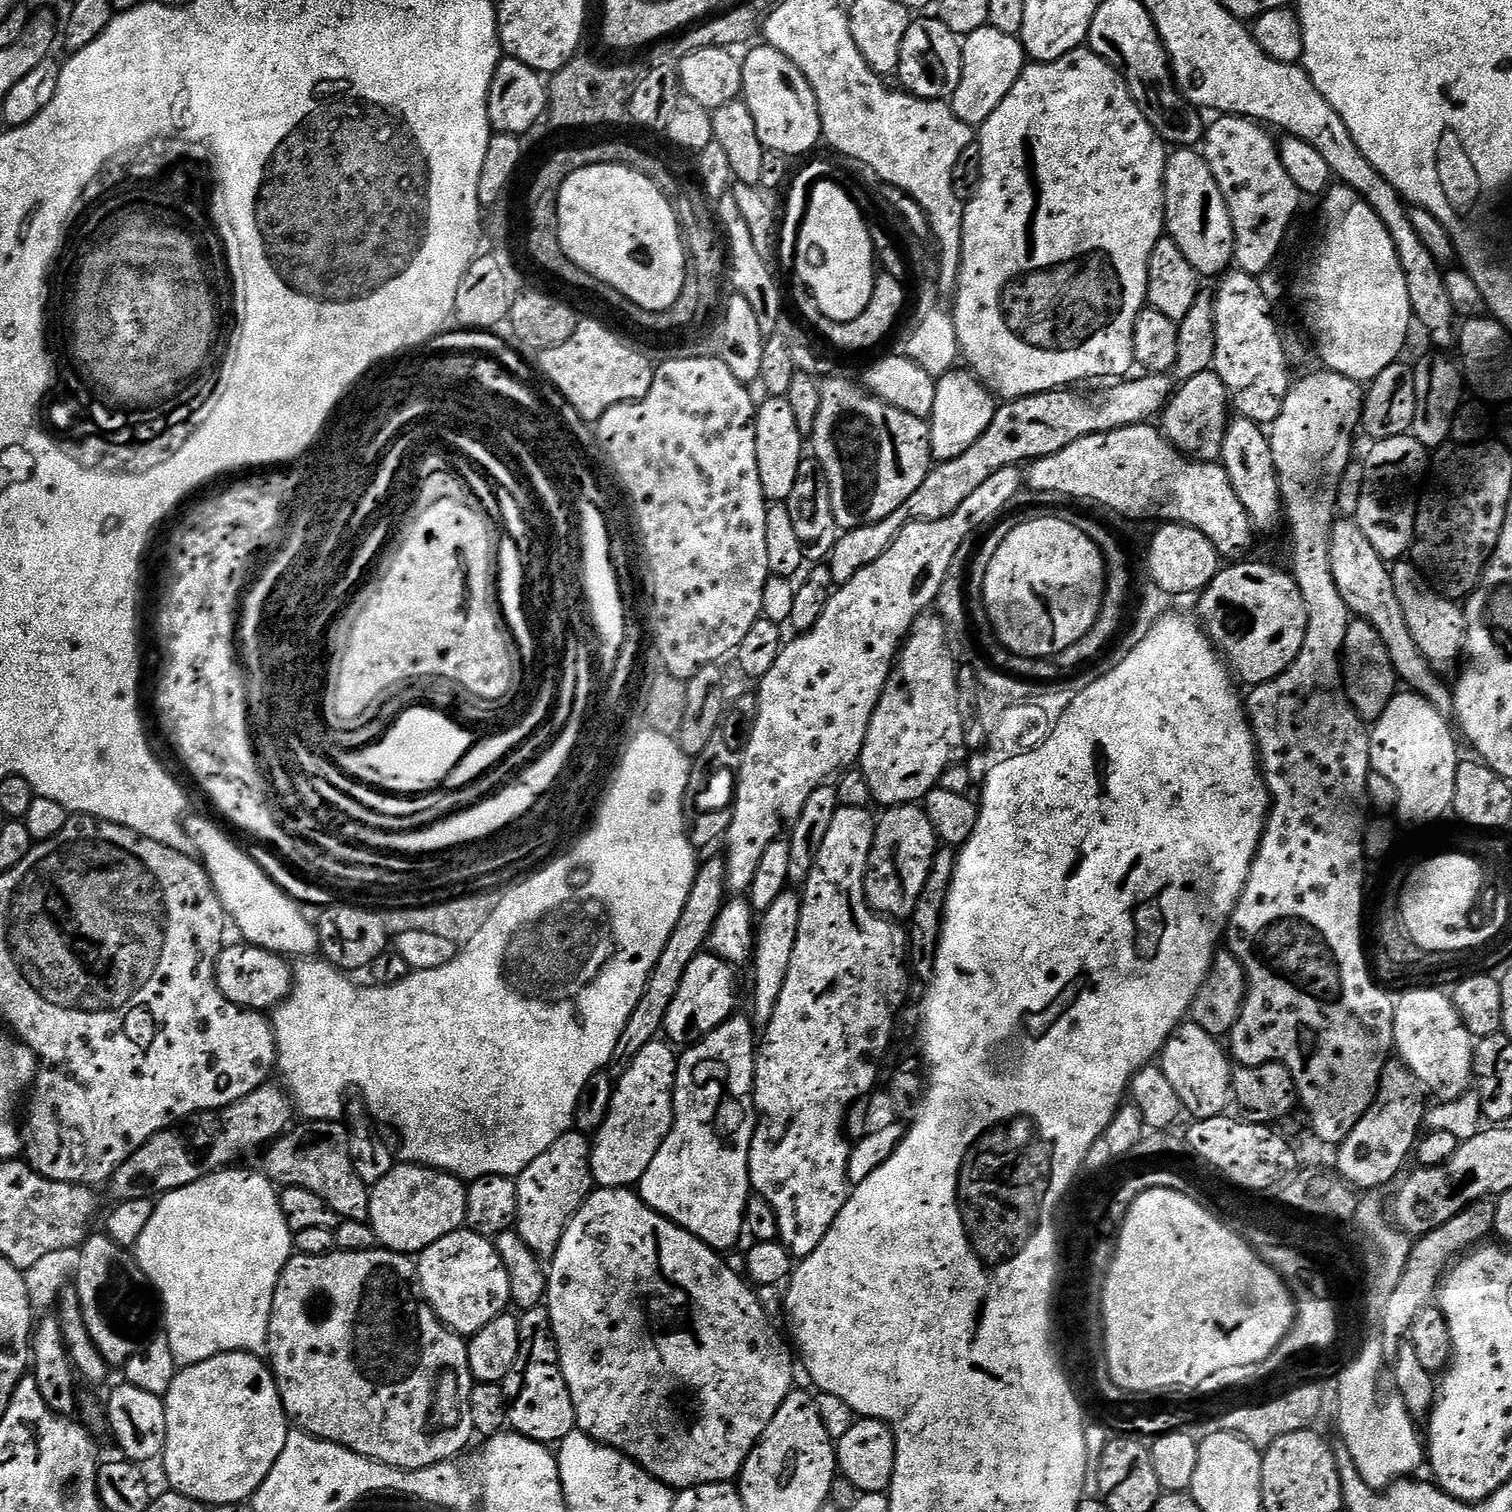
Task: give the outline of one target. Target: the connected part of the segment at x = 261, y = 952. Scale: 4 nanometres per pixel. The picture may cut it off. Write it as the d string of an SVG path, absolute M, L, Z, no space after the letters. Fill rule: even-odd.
M229 943L221 948L220 956L216 959L216 981L222 994L240 1008L251 1008L253 1012L275 1010L292 992L293 965L278 952L239 943Z

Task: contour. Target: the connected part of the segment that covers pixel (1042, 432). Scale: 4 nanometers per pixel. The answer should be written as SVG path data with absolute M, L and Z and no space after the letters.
M1203 299L1194 302L1192 314L1186 321L1186 331L1182 330L1178 334L1176 365L1170 374L1140 374L1137 380L1124 378L1109 383L1112 384L1109 388L1092 392L1089 396L1076 392L1080 390L1057 390L1040 392L1036 396L1017 396L1001 403L982 438L978 438L970 450L958 454L958 458L933 463L922 486L918 486L918 490L914 490L914 494L910 494L910 498L906 498L906 502L902 502L894 514L882 518L882 522L850 528L837 535L836 545L826 561L833 585L850 582L850 578L854 578L862 566L870 566L870 562L886 554L894 538L912 521L937 520L954 514L954 510L958 510L958 506L962 506L962 502L966 502L966 498L970 498L970 494L974 494L974 490L978 490L978 486L982 486L990 474L1058 454L1058 450L1070 446L1070 442L1078 442L1078 438L1083 436L1109 432L1131 424L1143 424L1159 417L1178 382L1194 378L1194 374L1202 374L1212 368L1216 353L1215 339L1196 340L1188 348L1188 332L1192 336L1204 336L1207 332L1209 335L1210 320L1204 317L1204 303Z

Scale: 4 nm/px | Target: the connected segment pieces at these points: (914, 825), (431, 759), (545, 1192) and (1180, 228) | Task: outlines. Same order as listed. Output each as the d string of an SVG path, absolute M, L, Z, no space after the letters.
M919 803L888 806L881 812L884 813L876 820L874 842L868 855L868 869L864 875L864 893L873 912L896 922L904 922L911 917L914 906L920 901L922 886L926 886L930 866L938 851L936 831L934 826L930 826L930 818Z
M408 706L405 709L377 744L361 752L345 750L338 756L339 764L348 768L348 772L356 772L356 776L364 776L364 780L388 784L388 788L424 788L424 784L440 780L440 776L460 760L460 752L474 743L474 736L462 725L455 724L447 711L431 706Z
M569 1130L545 1150L538 1154L526 1170L515 1177L518 1190L518 1214L514 1225L522 1242L534 1250L536 1257L542 1262L551 1261L562 1242L562 1234L566 1226L574 1218L574 1214L584 1204L585 1198L594 1191L592 1179L592 1145L589 1137L583 1132Z
M1177 147L1168 157L1164 171L1164 219L1167 235L1201 277L1219 277L1229 271L1236 251L1230 210L1222 198L1222 190L1218 190L1218 182L1214 182L1214 174L1210 174L1210 166L1191 147Z

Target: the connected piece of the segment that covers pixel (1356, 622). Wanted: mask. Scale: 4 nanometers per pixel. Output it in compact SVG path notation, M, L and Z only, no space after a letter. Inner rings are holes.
M1359 618L1349 619L1342 653L1342 675L1344 693L1361 720L1374 722L1386 714L1386 706L1390 706L1392 697L1398 692L1398 677L1378 630L1374 630L1370 622Z

